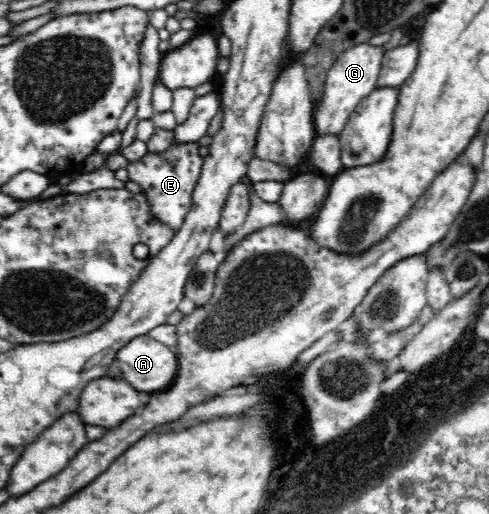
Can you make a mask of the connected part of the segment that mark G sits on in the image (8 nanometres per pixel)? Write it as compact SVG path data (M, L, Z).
M361 43L348 49L345 49L336 61L333 67L327 72L325 80L325 90L321 100L315 102L313 110L313 123L315 123L317 137L339 134L345 128L349 116L366 97L377 88L379 74L381 73L381 60L385 56L383 45L371 45L371 43Z

